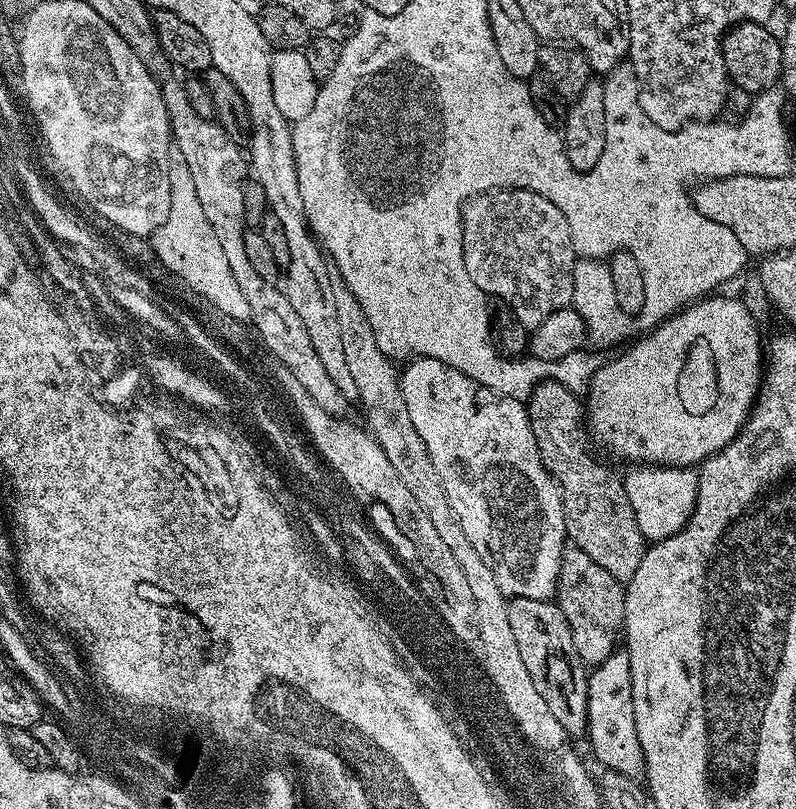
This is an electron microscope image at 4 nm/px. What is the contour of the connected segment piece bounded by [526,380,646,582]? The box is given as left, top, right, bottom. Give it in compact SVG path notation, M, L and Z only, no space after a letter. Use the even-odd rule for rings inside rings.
M542 380L532 392L526 407L530 426L534 430L534 442L538 442L544 468L560 485L560 497L564 503L564 521L568 531L567 539L582 550L586 550L586 554L590 554L590 558L594 558L594 562L598 562L598 566L602 566L606 574L610 574L618 581L626 582L634 578L634 570L638 570L638 562L642 562L646 541L642 530L638 530L638 518L634 518L634 506L630 506L630 498L626 498L621 473L619 471L616 473L610 465L603 464L588 449L586 408L581 397L579 400L572 391L569 385L560 384L557 380Z

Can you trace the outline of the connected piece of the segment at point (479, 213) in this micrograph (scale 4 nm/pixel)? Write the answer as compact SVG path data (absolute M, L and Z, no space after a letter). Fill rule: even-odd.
M502 188L495 192L485 192L473 196L462 209L462 254L466 262L466 274L489 298L497 296L501 305L512 309L520 327L535 330L558 310L569 307L574 294L574 274L572 268L578 259L570 226L562 218L562 210L525 188Z

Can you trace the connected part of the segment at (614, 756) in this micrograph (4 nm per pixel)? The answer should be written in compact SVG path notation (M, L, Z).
M617 650L606 658L606 662L595 665L588 677L588 730L586 741L592 747L596 760L605 769L621 772L627 776L640 778L644 775L644 755L640 753L640 743L636 741L634 726L634 694L630 682L630 658L627 651Z

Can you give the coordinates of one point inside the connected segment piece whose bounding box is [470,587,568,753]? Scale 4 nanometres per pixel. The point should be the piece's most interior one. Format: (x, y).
(505, 663)

